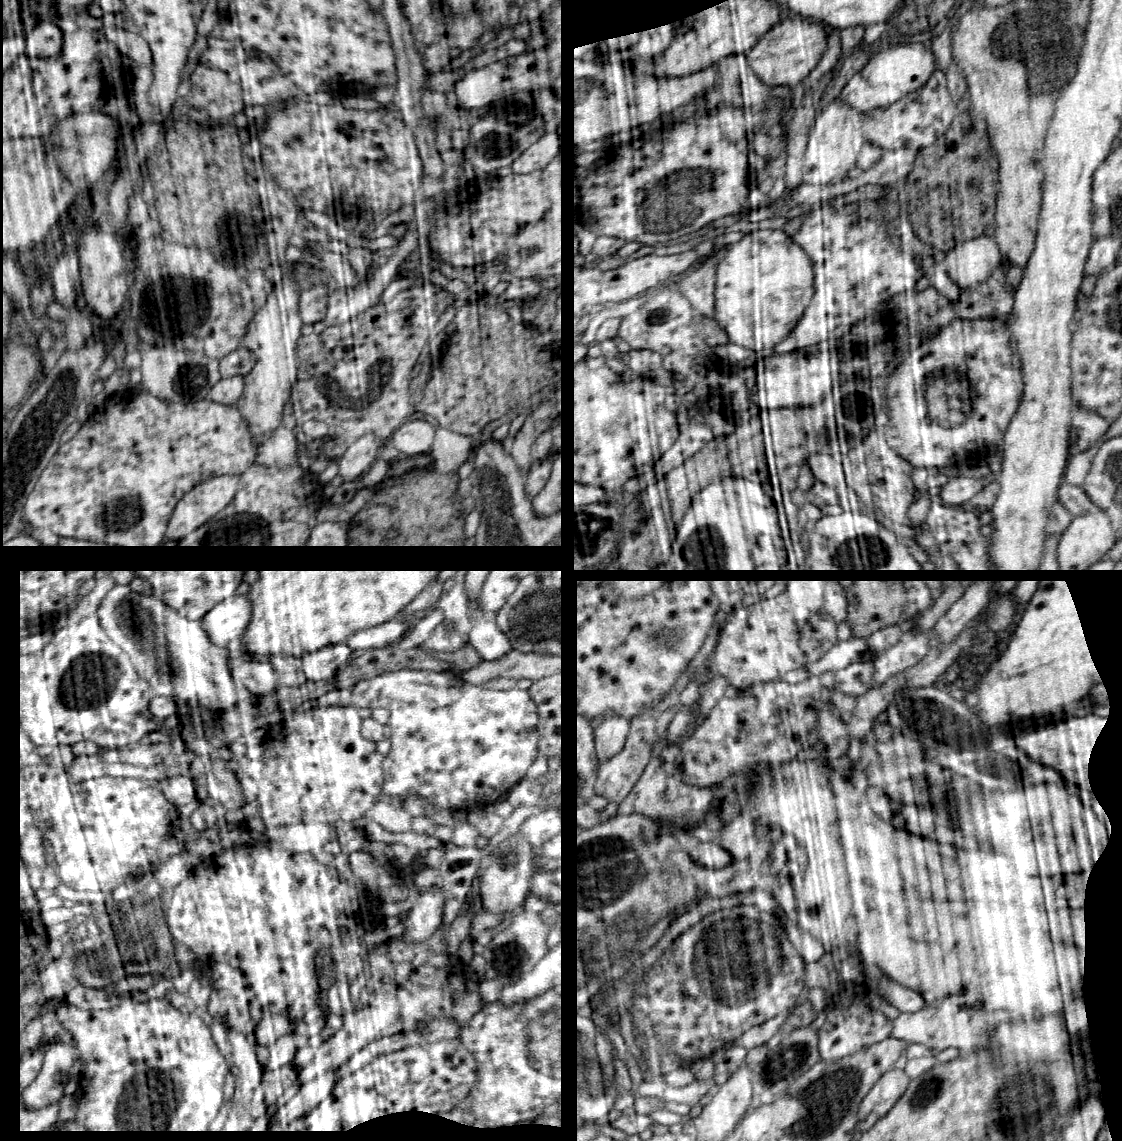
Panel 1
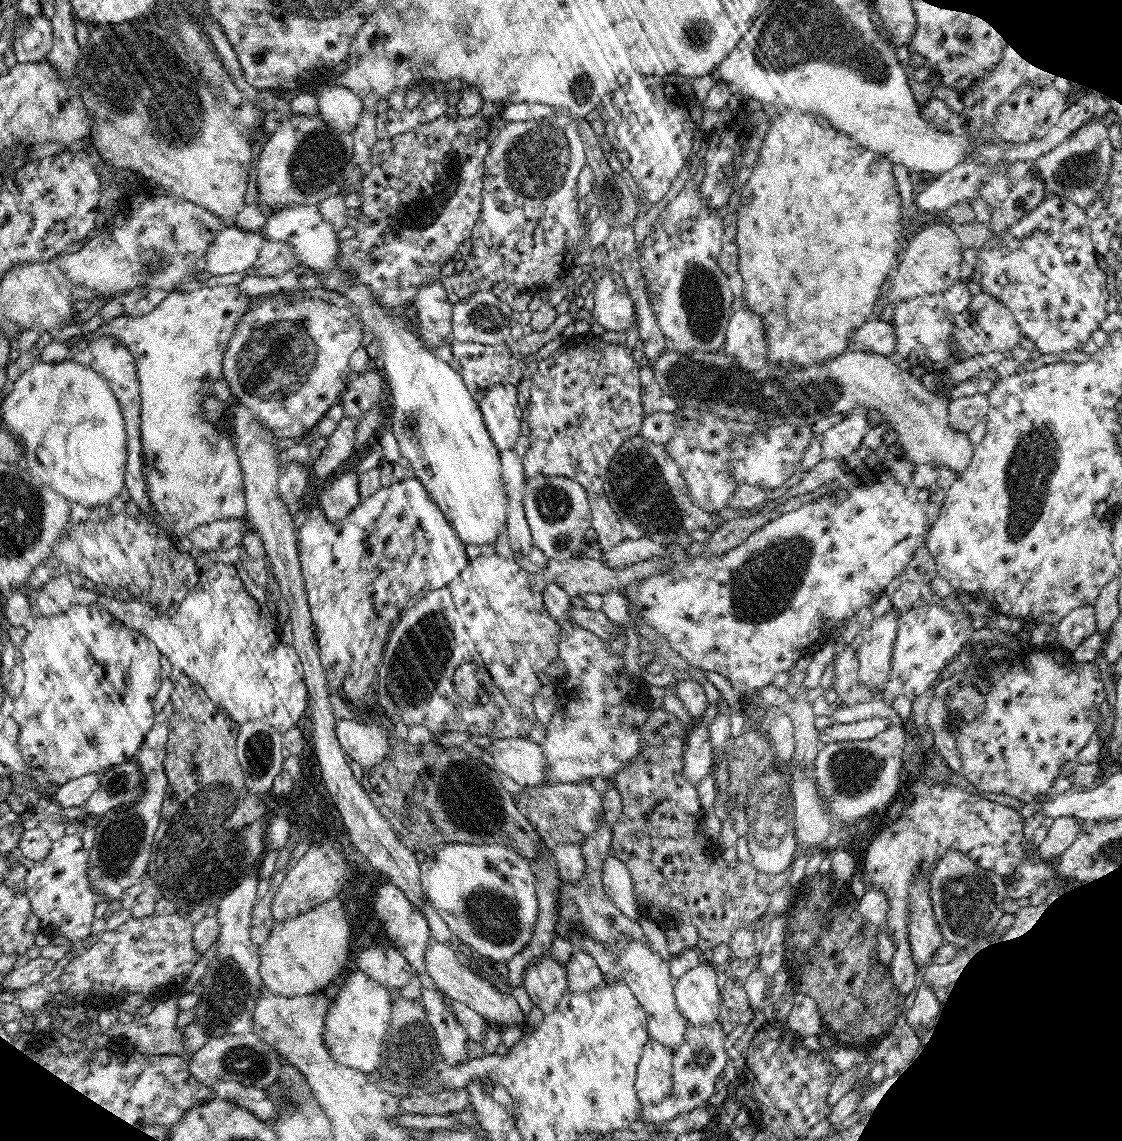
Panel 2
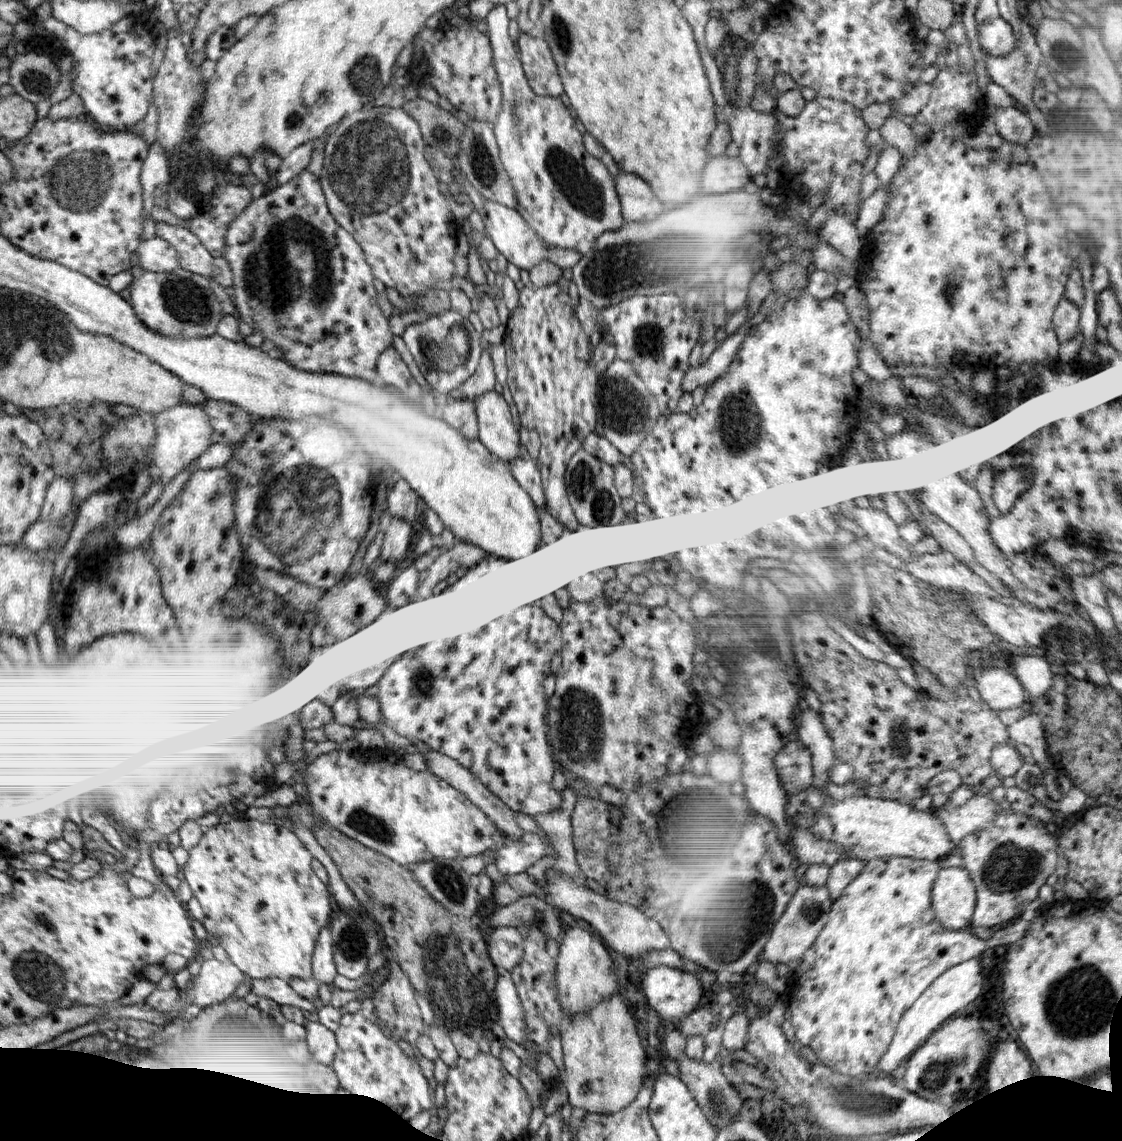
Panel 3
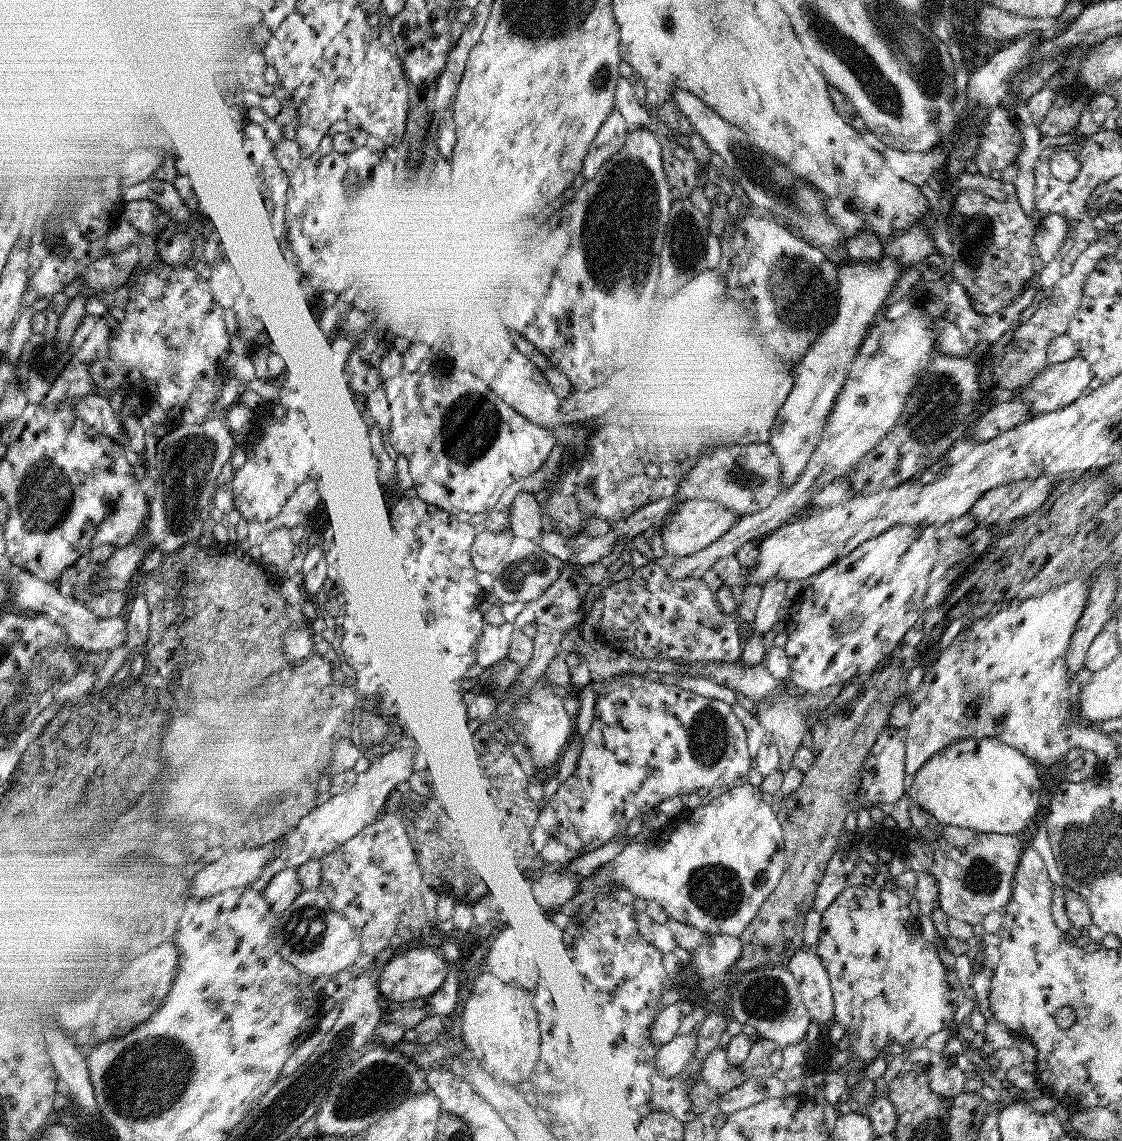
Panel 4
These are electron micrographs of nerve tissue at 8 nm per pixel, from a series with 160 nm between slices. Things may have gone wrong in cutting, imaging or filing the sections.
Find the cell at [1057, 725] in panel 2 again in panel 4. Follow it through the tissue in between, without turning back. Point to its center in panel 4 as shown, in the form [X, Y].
[66, 484]

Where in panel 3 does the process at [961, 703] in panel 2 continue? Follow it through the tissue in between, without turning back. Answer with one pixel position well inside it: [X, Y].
[1008, 485]

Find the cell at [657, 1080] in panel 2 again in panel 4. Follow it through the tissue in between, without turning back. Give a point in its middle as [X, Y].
[141, 989]

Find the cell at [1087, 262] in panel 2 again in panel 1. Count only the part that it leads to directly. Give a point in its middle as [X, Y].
[456, 745]

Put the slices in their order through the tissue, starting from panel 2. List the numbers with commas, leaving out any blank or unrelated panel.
2, 3, 1, 4

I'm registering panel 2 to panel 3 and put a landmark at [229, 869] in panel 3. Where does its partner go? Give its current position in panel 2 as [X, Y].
[72, 652]

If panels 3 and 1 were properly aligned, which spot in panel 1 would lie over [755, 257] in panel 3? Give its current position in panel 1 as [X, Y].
[211, 759]

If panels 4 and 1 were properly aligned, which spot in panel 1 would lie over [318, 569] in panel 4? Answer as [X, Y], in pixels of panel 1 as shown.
[543, 264]

